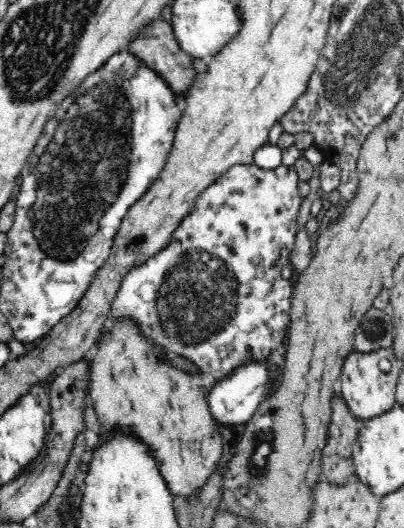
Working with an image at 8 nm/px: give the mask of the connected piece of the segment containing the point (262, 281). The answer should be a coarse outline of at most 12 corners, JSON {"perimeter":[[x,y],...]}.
{"perimeter":[[300,176],[193,200],[107,315],[206,391],[282,346]]}

